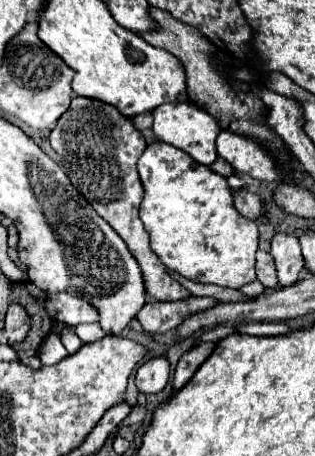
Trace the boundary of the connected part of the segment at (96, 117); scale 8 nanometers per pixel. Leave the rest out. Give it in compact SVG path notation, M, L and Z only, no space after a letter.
M73 95L69 109L59 117L57 127L51 131L49 139L51 147L61 157L63 169L69 175L71 183L91 203L91 207L119 233L119 237L127 243L129 251L137 259L143 271L147 297L161 301L177 301L189 297L191 293L165 271L165 265L149 247L149 233L139 221L143 185L137 173L137 159L145 151L147 143L141 131L135 129L133 119L121 115L109 103Z

